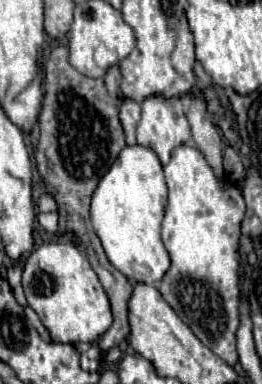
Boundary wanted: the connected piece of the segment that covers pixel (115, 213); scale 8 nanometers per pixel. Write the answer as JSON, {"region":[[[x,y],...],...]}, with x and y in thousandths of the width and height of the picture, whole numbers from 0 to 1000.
{"region":[[[534,375],[466,385],[450,417],[420,432],[359,495],[344,531],[351,589],[420,688],[435,688],[435,698],[450,698],[450,708],[504,734],[603,745],[649,698],[649,667],[611,620],[634,521],[641,505],[618,427],[580,385]]]}

